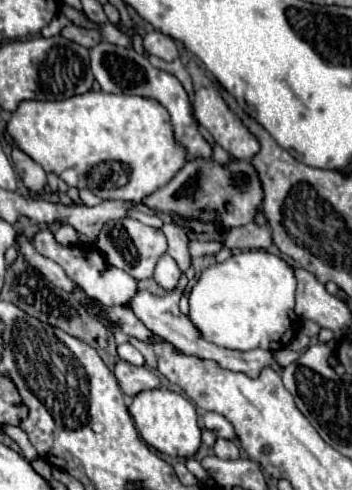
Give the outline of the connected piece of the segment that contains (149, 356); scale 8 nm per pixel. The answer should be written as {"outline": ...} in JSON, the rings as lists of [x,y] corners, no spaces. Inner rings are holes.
{"outline":[[[130,338],[130,342],[144,354],[144,358],[146,358],[146,366],[150,368],[150,370],[154,370],[156,368],[156,356],[154,356],[154,352],[152,352],[152,348],[150,346],[146,346],[144,342],[140,342],[140,340],[136,340],[136,338]]]}

